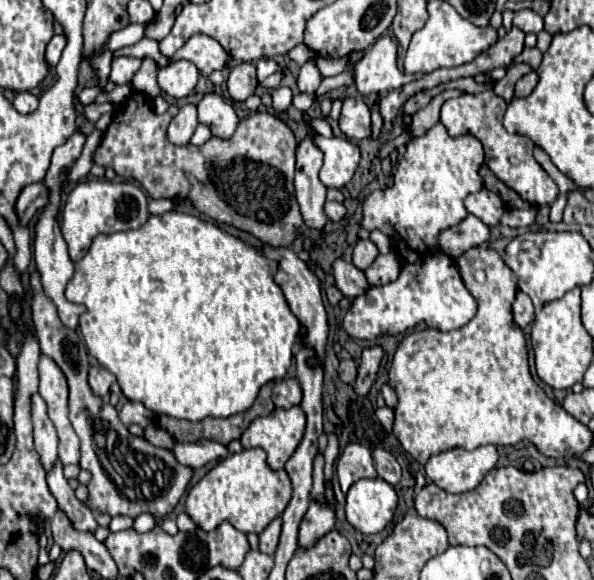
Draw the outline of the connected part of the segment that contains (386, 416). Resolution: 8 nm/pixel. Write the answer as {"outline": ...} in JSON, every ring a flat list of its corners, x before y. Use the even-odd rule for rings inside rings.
{"outline":[[385,406,385,408,379,408,375,414,377,414,377,420,381,422,381,426,385,428,385,432,387,432,387,434,393,434,393,420,395,420,393,410]]}

